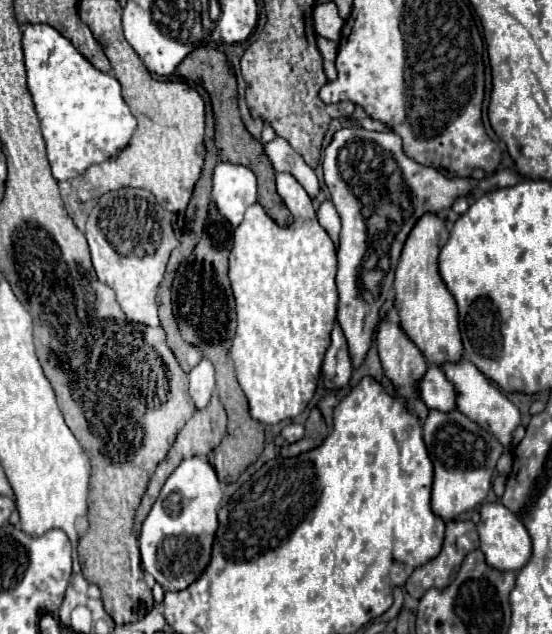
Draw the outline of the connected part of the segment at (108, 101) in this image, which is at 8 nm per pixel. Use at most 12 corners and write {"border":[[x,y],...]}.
{"border":[[25,24],[27,86],[55,180],[127,146],[119,82]]}

